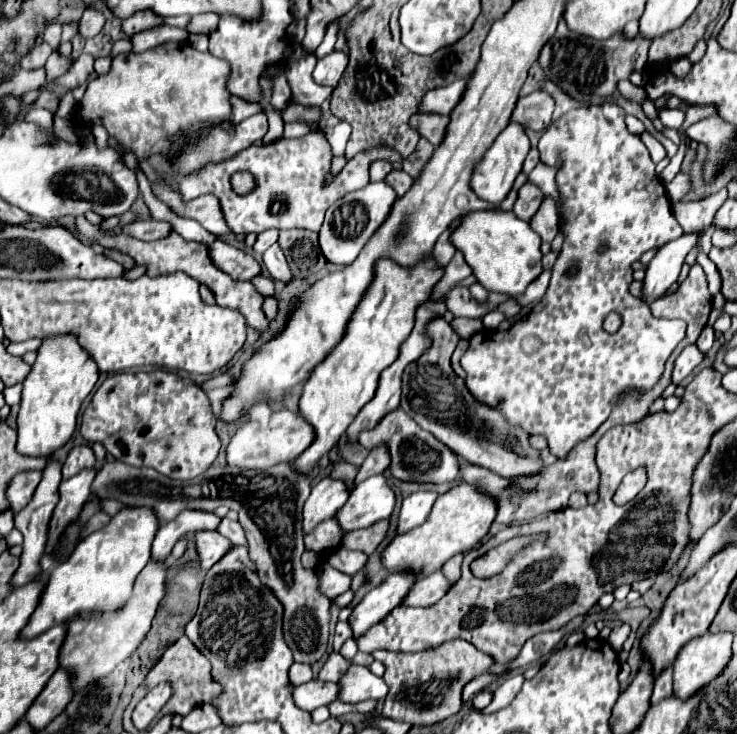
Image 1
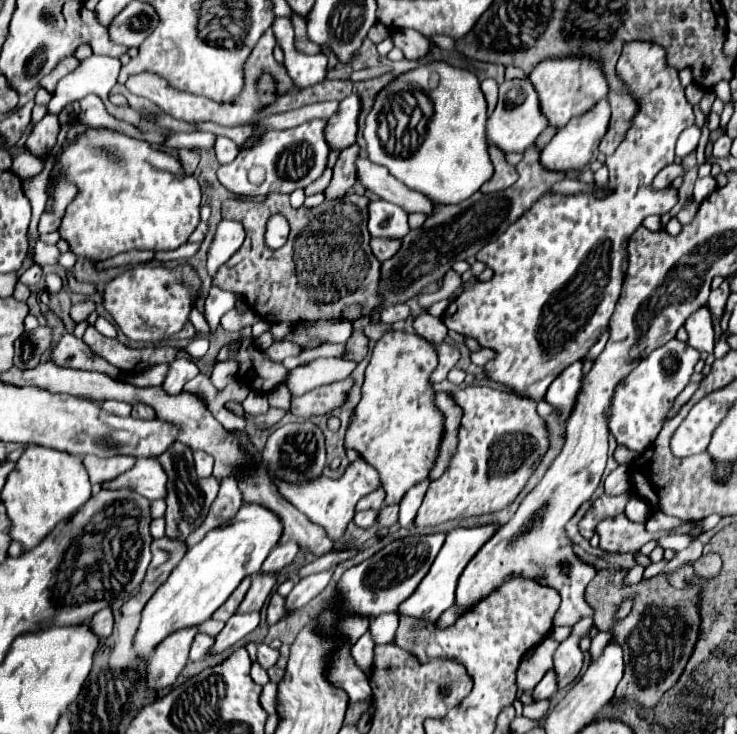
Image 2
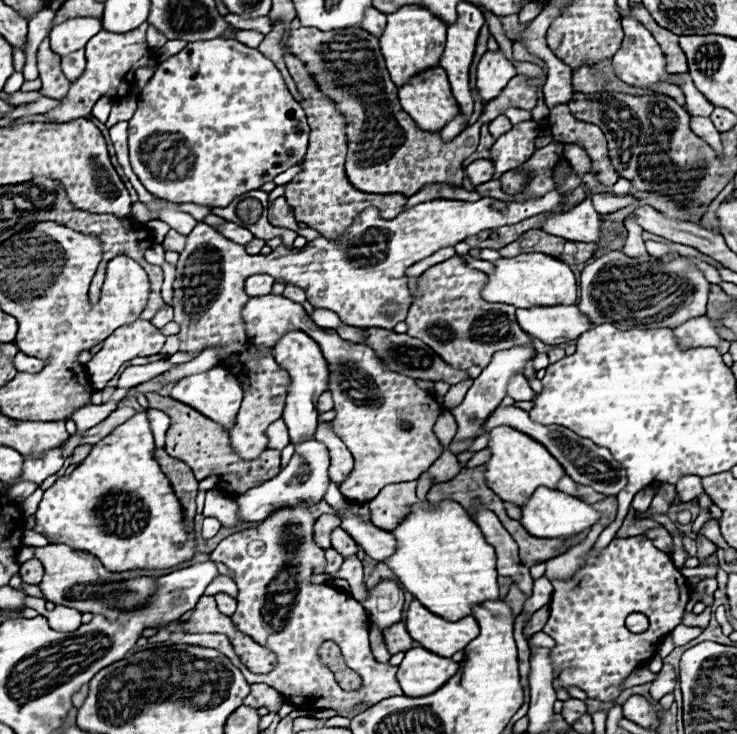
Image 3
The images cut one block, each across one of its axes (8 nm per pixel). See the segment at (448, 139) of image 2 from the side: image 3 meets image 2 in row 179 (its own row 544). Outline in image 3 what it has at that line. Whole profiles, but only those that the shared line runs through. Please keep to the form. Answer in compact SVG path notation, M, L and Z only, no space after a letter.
M442 500L426 508L412 506L392 530L398 546L384 562L400 584L426 608L442 618L464 618L474 602L498 600L496 556L478 524L454 500Z

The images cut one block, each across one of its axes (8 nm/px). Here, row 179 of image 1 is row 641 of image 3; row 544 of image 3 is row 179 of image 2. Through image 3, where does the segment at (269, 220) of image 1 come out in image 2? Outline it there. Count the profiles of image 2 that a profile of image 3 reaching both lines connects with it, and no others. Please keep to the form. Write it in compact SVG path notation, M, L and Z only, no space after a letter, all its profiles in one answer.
M310 120L302 126L290 130L272 130L268 132L258 148L240 150L232 164L218 168L218 182L236 196L268 196L272 192L292 194L296 188L306 188L322 176L326 170L328 142L324 136L326 120Z

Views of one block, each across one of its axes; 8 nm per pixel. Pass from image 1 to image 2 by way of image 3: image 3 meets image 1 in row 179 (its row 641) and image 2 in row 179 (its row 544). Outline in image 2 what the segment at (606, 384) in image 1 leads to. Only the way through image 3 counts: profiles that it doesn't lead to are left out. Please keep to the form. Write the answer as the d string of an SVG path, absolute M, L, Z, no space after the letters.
M628 42L618 60L618 76L628 84L630 94L638 100L638 114L632 120L632 128L626 132L626 140L618 150L606 158L610 178L606 184L608 194L596 198L590 192L578 194L546 194L536 200L528 212L524 212L510 228L492 240L478 252L478 260L494 270L488 282L464 284L456 300L446 308L442 322L448 330L464 332L478 340L482 348L492 348L496 356L484 366L484 374L514 390L522 398L540 402L548 386L556 376L572 362L582 360L588 350L606 332L608 320L620 298L622 282L628 268L628 240L642 220L650 214L666 214L678 202L674 188L654 190L654 176L668 164L674 162L674 146L680 132L694 124L694 110L684 96L684 88L678 80L678 70L666 64L666 50L658 44Z

